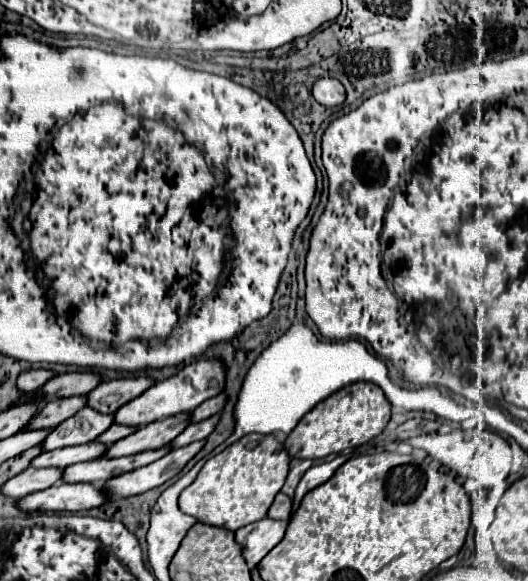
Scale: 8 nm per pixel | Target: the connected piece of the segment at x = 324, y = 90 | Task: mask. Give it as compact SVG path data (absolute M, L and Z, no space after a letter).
M319 78L313 86L313 96L319 104L333 108L333 106L341 106L345 102L345 88L335 78Z

